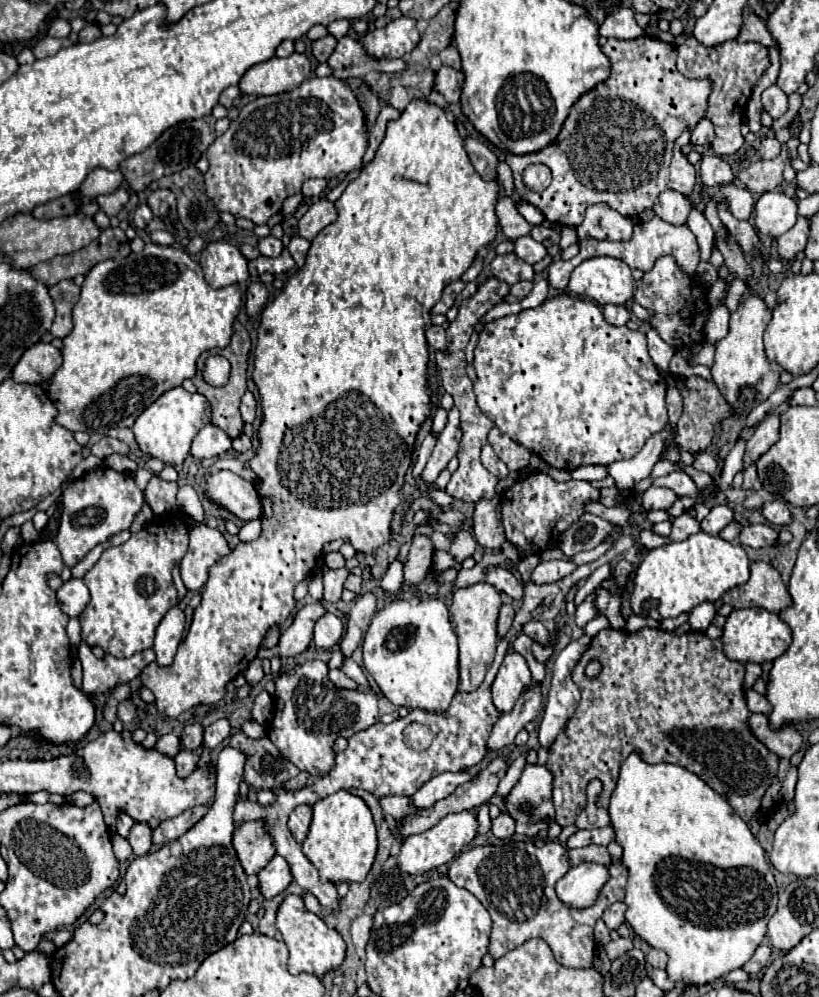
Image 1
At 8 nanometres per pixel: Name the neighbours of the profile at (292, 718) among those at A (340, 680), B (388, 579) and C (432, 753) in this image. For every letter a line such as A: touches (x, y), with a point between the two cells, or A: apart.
A: touches (336, 685)
B: apart
C: touches (363, 730)

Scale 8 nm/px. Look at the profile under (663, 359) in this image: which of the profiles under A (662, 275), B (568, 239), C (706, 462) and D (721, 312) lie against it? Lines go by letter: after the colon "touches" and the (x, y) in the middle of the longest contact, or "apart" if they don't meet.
A: touches (661, 338)
B: apart
C: apart
D: apart

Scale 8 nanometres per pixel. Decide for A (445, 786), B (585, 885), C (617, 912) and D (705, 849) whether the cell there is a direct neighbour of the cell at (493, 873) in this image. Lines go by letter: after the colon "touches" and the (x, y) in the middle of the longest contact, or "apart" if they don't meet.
A: apart
B: touches (577, 908)
C: touches (608, 906)
D: touches (627, 877)

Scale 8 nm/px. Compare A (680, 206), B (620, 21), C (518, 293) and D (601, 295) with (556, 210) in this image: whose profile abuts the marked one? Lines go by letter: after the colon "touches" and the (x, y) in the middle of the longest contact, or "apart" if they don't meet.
A: touches (671, 191)
B: touches (626, 39)
C: apart
D: apart

